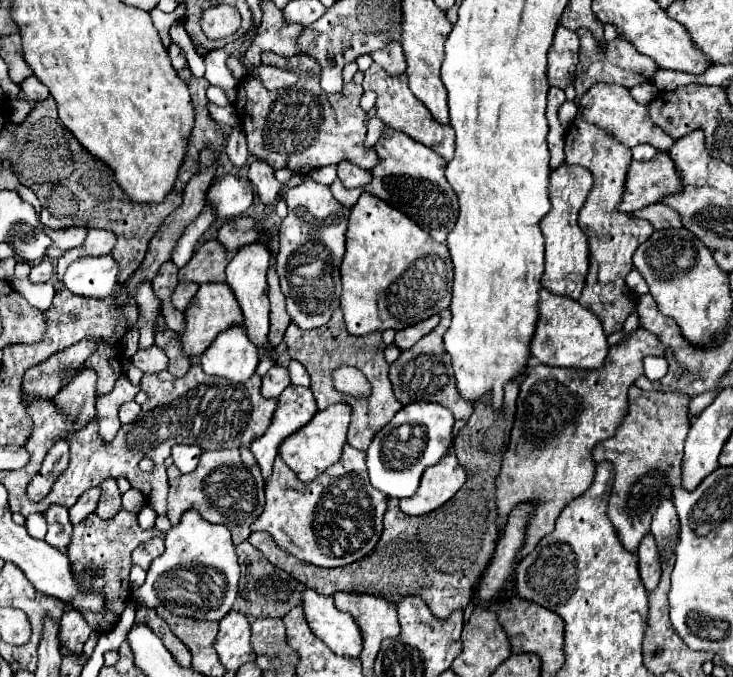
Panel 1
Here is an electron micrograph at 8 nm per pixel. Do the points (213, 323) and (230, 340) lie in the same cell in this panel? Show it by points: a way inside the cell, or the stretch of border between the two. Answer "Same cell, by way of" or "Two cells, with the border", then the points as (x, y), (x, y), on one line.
Two cells, with the border (200, 355), (202, 355), (212, 345), (212, 342), (214, 342), (214, 340), (222, 332), (225, 332), (226, 330), (233, 328), (234, 326), (243, 325)

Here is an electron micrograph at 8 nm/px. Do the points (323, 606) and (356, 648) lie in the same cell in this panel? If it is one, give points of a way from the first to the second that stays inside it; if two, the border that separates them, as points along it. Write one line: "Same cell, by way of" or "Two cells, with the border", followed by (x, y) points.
Same cell, by way of (346, 628)

